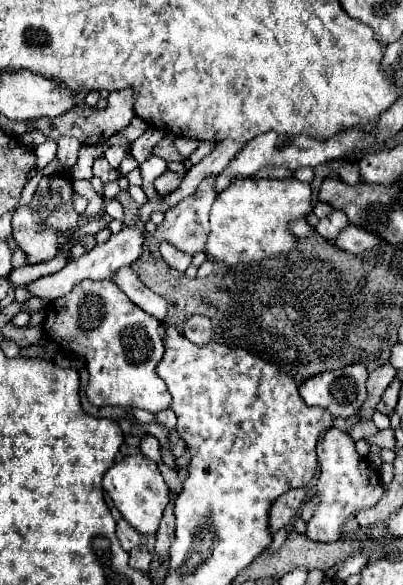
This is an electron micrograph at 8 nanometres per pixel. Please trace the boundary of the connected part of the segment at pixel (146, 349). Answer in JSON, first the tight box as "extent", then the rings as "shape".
{"extent":[43,279,171,413],"shape":[[[85,279],[77,283],[69,295],[51,301],[43,327],[55,343],[59,341],[65,349],[87,359],[87,397],[93,405],[117,405],[123,409],[139,407],[149,413],[159,413],[169,407],[171,395],[155,373],[163,355],[161,323],[131,303],[111,279]]]}

